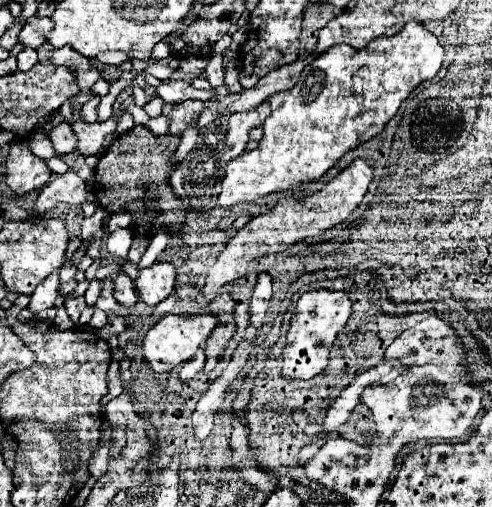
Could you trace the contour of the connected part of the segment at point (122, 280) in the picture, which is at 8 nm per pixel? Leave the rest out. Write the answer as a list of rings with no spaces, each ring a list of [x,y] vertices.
[[[117,273],[113,275],[115,279],[115,301],[119,305],[125,305],[125,307],[133,307],[137,303],[137,293],[135,293],[135,287],[133,287],[133,281],[125,275],[125,273]]]

